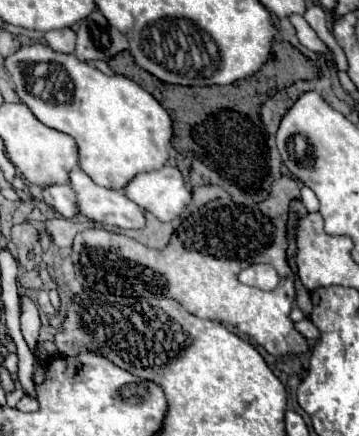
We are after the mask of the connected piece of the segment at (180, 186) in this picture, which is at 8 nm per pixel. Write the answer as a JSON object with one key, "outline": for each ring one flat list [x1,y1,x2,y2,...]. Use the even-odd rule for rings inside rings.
{"outline":[[171,165,135,175,123,193,159,221,175,219,191,201,191,191,181,171]]}

